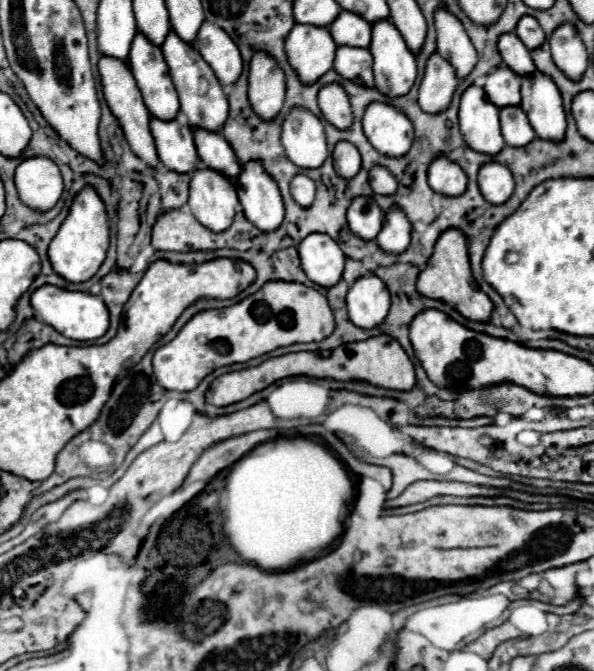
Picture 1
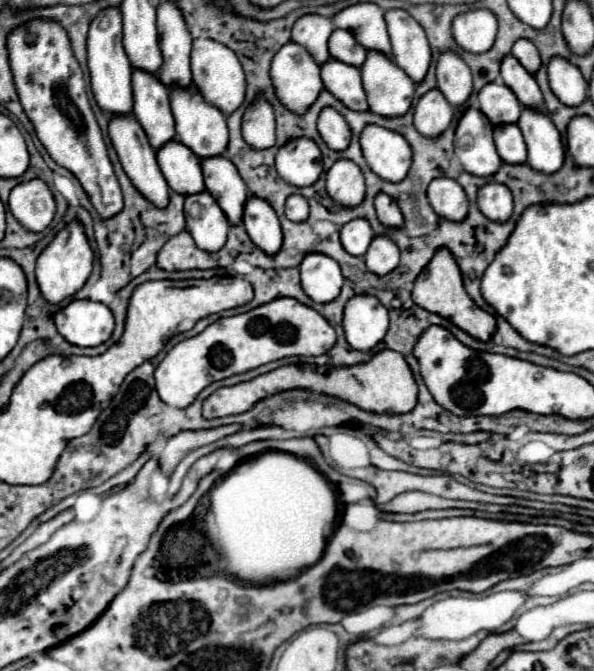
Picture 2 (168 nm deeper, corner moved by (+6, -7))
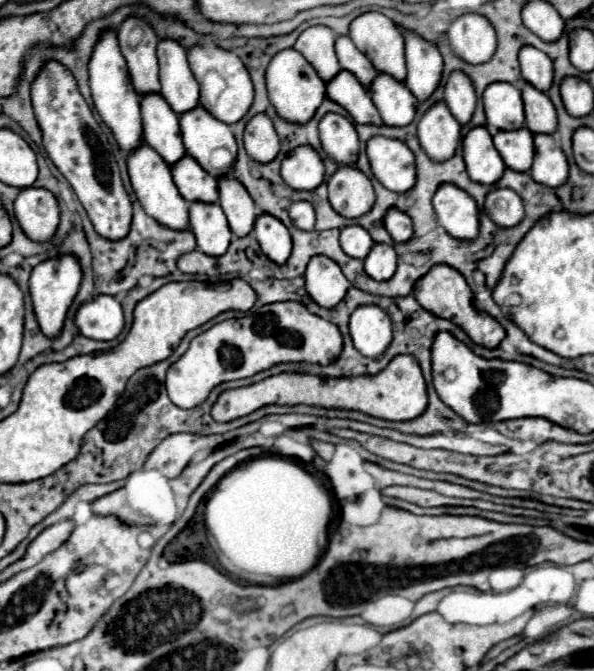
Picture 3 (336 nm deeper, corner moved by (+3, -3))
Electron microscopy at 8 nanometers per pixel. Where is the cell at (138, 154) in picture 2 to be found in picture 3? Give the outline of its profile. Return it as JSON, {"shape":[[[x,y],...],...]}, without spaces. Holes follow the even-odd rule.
{"shape":[[[141,142],[135,150],[127,156],[127,168],[131,176],[133,190],[137,194],[137,200],[141,200],[141,206],[149,216],[153,216],[159,224],[165,224],[167,228],[187,228],[189,226],[189,202],[183,200],[183,196],[177,192],[177,186],[173,184],[171,170],[167,162],[145,142]]]}

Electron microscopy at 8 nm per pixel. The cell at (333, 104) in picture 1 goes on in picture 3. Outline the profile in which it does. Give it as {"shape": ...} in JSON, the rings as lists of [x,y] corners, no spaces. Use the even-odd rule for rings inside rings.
{"shape":[[[329,112],[319,122],[319,136],[323,150],[339,164],[355,164],[359,152],[359,138],[349,118]]]}

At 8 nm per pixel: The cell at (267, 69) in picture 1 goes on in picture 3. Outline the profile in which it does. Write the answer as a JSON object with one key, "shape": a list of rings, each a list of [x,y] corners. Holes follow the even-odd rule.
{"shape":[[[265,112],[255,114],[245,126],[245,150],[253,160],[267,164],[279,152],[279,136]]]}

